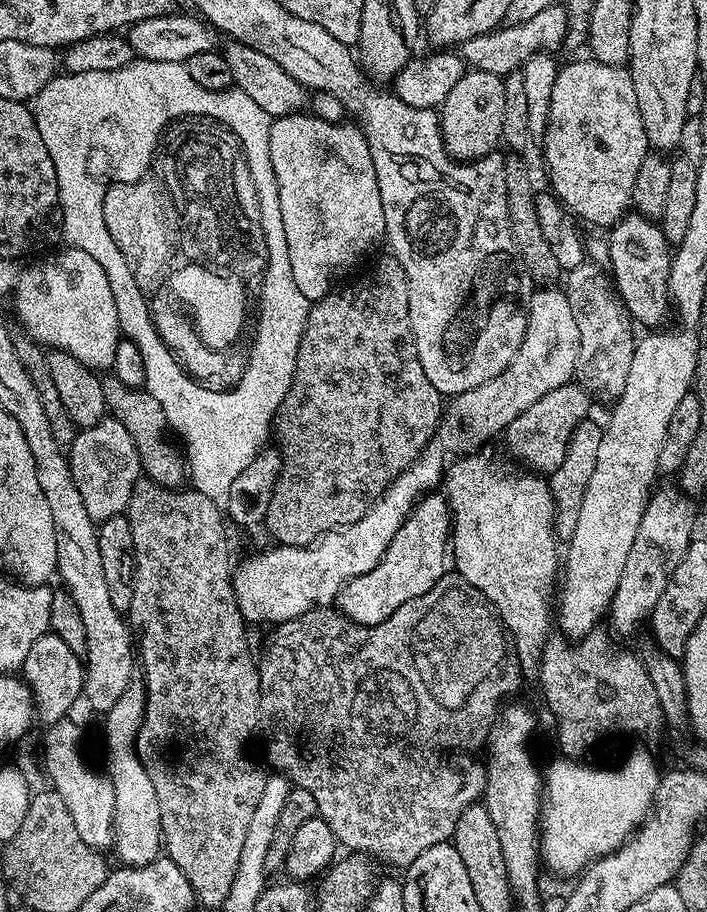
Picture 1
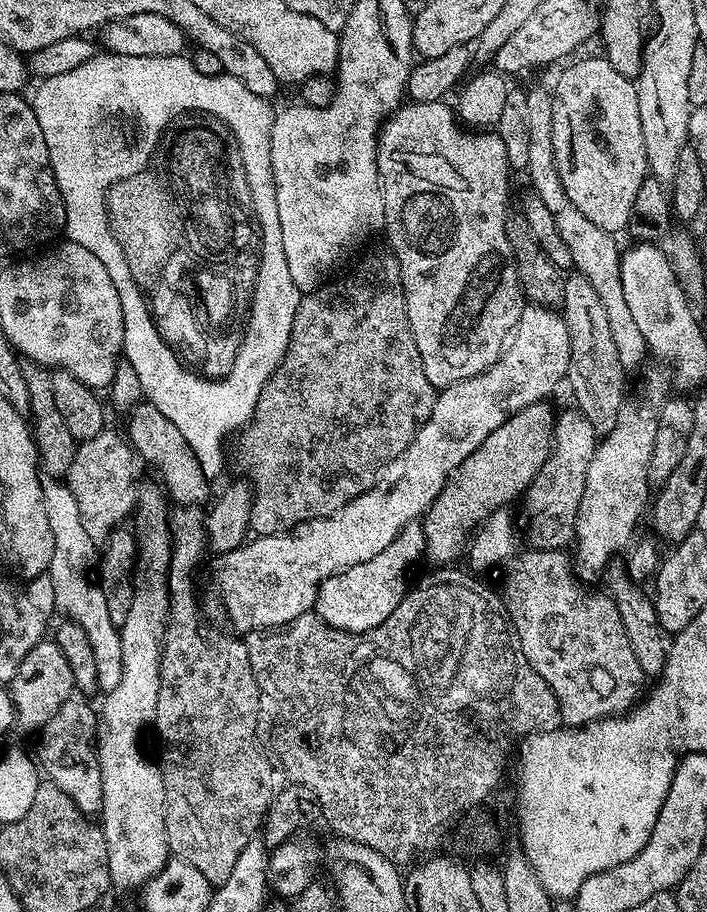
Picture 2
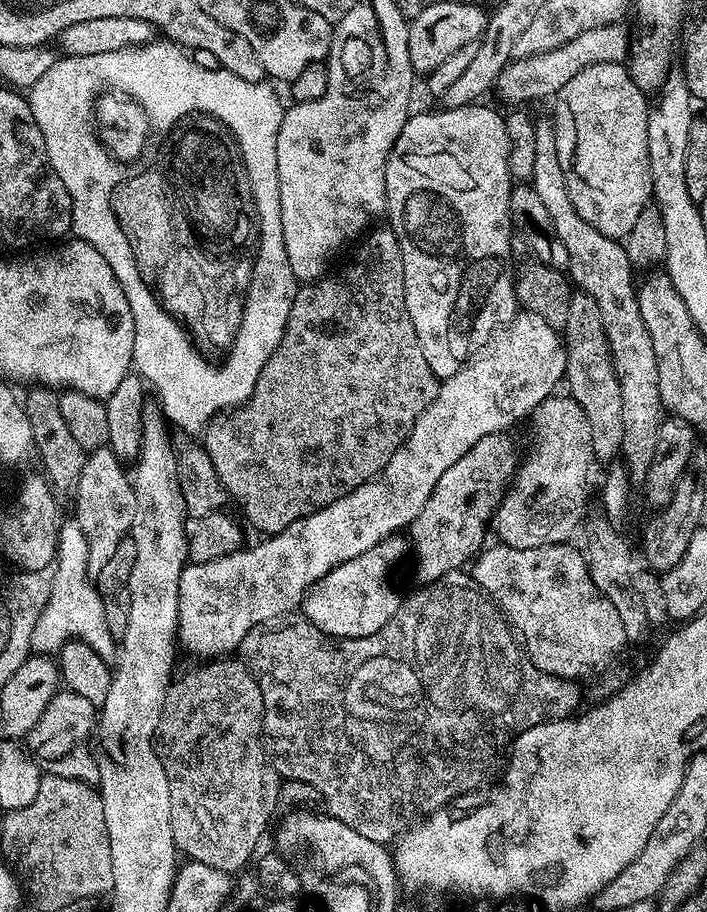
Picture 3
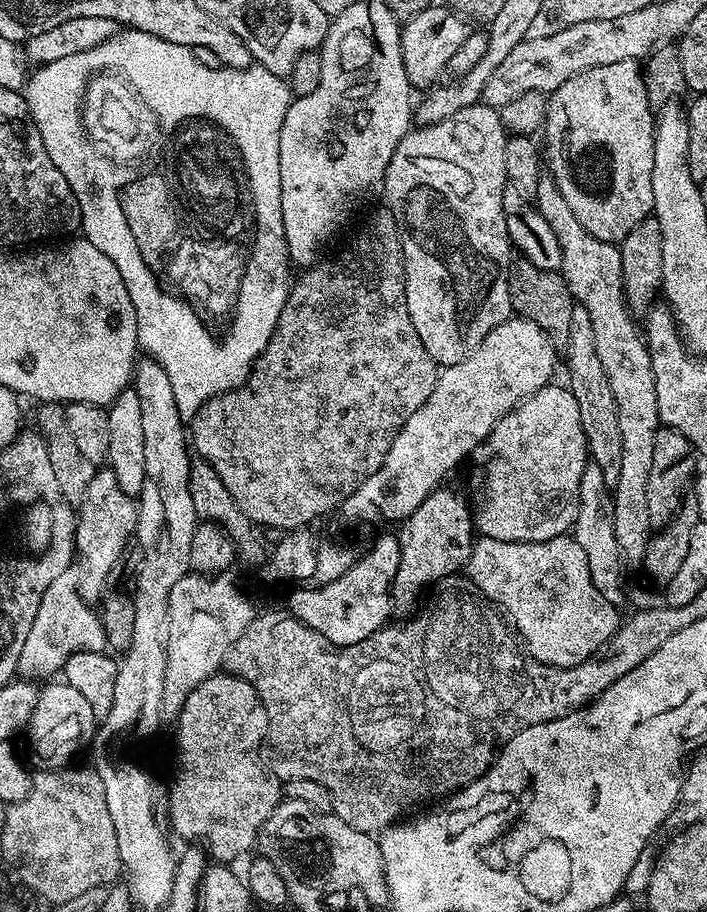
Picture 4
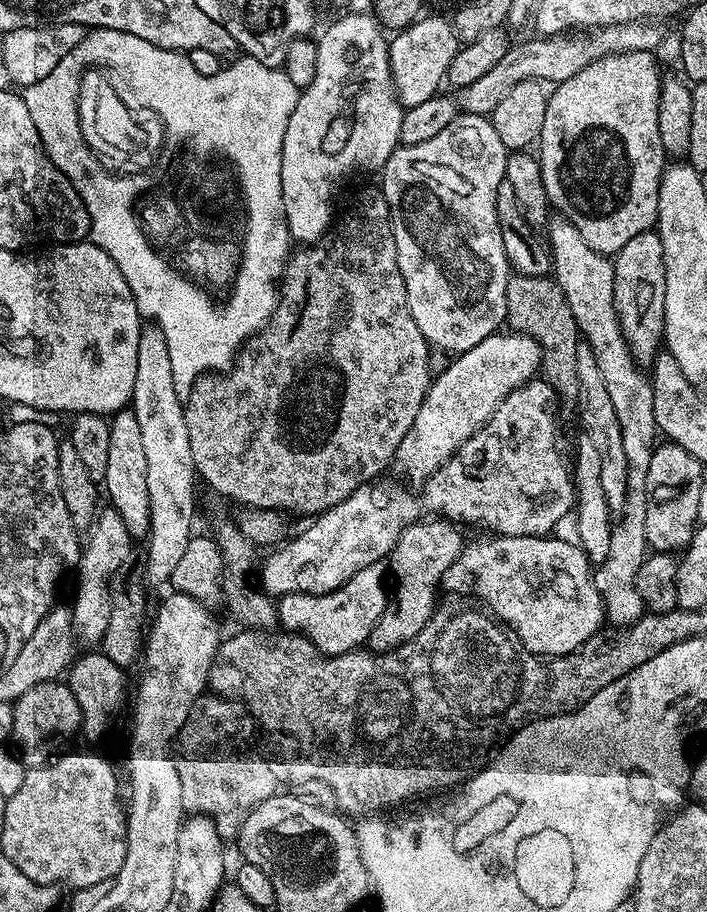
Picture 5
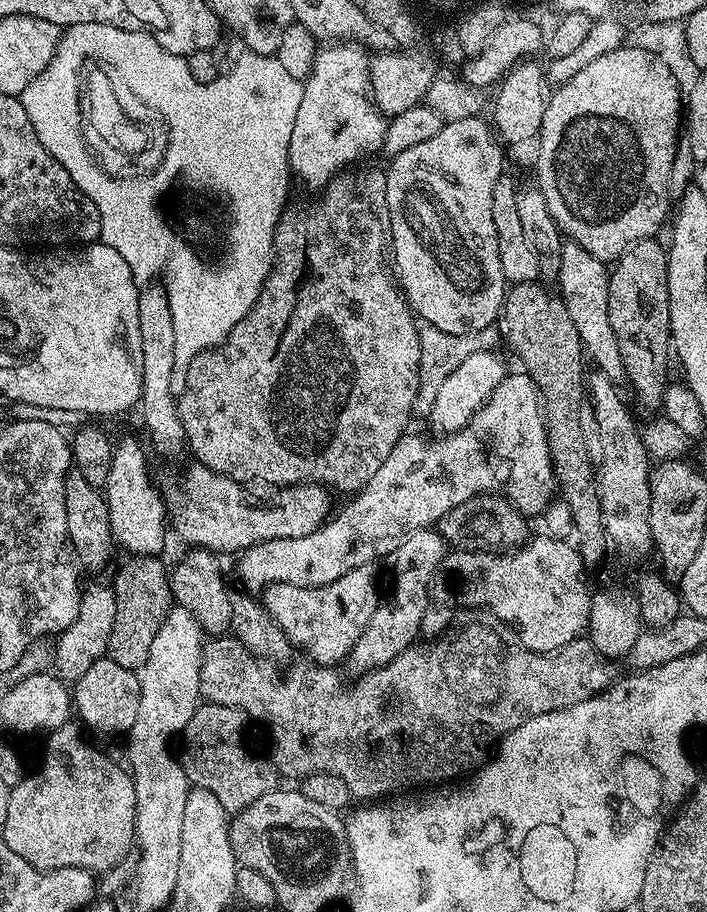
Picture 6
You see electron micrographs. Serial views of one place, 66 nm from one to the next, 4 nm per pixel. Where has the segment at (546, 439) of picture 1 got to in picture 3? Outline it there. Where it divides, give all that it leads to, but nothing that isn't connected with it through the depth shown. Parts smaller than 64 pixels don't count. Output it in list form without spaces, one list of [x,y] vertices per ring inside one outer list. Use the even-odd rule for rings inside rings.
[[[507,431],[486,434],[434,486],[426,506],[410,525],[410,548],[416,552],[417,585],[429,584],[451,572],[463,569],[485,547],[484,531],[489,531],[496,507],[504,501],[516,469],[522,463]]]

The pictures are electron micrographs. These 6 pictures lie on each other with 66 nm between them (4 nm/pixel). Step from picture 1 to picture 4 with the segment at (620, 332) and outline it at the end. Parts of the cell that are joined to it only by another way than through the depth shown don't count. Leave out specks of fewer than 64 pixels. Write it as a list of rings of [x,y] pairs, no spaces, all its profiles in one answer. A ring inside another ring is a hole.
[[[579,306],[573,307],[570,314],[570,334],[566,341],[568,347],[568,380],[574,398],[578,398],[578,410],[582,414],[582,430],[586,434],[588,454],[605,475],[605,482],[615,485],[618,470],[622,470],[622,430],[618,430],[618,406],[614,406],[614,394],[610,394],[610,382],[606,382],[606,370],[602,370],[602,361],[598,358],[598,349],[594,343],[594,326],[590,323],[590,314]]]

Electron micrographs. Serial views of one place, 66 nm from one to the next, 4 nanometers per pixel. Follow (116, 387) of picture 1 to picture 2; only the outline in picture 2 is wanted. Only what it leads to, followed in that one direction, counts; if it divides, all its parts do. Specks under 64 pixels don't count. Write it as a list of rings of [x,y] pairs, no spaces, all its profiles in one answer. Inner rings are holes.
[[[141,402],[127,413],[128,432],[126,439],[136,450],[137,456],[145,465],[153,464],[160,471],[159,483],[163,486],[171,503],[176,506],[204,506],[209,503],[210,478],[202,474],[202,466],[198,466],[198,458],[194,458],[194,450],[182,438],[178,426],[158,410],[158,406]]]

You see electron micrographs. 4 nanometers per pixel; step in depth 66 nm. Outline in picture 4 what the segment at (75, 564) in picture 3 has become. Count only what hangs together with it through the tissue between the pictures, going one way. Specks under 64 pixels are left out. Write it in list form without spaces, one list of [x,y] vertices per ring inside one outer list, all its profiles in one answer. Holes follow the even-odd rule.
[[[67,571],[46,586],[46,594],[42,594],[42,602],[38,602],[38,614],[34,614],[34,622],[30,625],[30,634],[26,634],[22,654],[18,654],[16,670],[23,679],[36,682],[39,676],[55,677],[52,675],[55,672],[57,675],[74,654],[104,652],[107,648],[106,634],[97,609],[85,602],[78,592],[75,575]]]

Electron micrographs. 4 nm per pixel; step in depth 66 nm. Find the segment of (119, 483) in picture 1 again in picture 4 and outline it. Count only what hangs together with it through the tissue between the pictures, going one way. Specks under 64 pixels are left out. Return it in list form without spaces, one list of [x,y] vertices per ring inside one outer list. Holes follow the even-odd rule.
[[[107,466],[101,467],[94,474],[94,478],[90,478],[90,486],[86,486],[84,501],[78,506],[78,515],[76,517],[76,556],[78,559],[74,564],[78,592],[82,594],[82,598],[87,604],[99,605],[102,593],[109,587],[108,579],[111,578],[116,563],[123,558],[124,551],[128,548],[128,540],[130,544],[133,539],[136,530],[137,511],[137,501],[128,496],[126,490],[122,490],[122,486],[118,486],[118,478],[112,473],[111,468]]]

